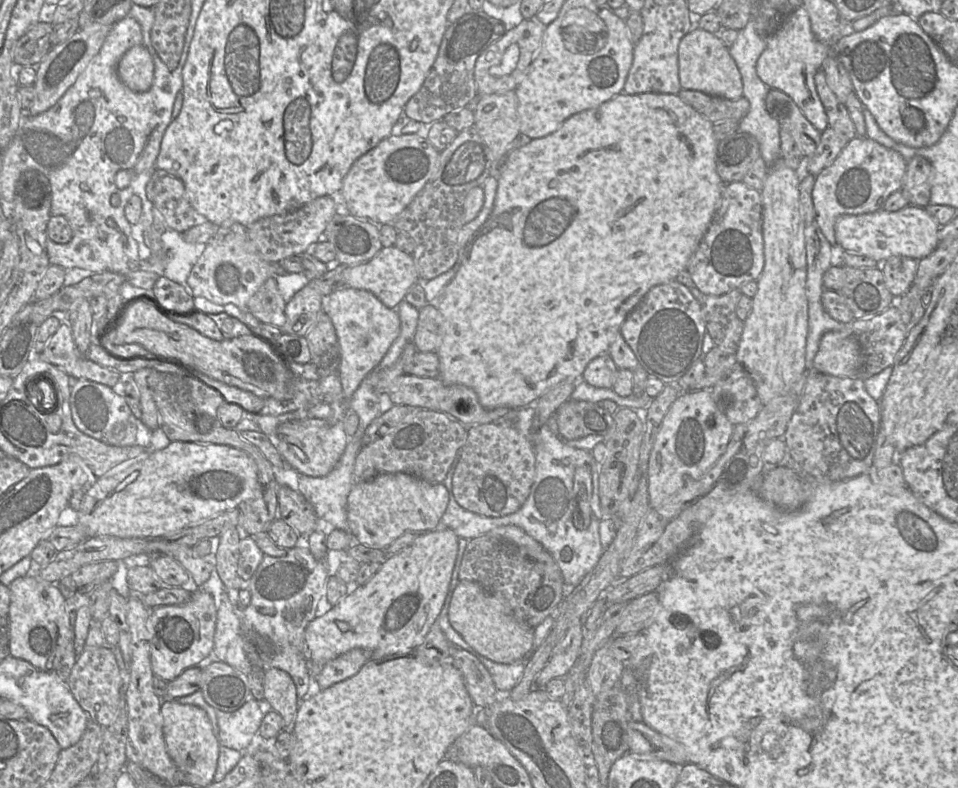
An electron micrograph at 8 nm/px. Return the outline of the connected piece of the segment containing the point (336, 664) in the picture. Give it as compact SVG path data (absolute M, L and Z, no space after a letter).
M353 648L327 661L317 675L319 687L324 690L354 676L371 658L372 655L369 651Z

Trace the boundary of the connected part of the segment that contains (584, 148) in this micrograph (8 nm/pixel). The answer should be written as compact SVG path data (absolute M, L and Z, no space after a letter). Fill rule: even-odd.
M620 93L598 107L576 113L566 119L554 133L543 138L525 140L516 145L505 157L503 162L496 168L495 175L498 180L498 187L493 210L487 221L477 230L467 242L466 246L460 249L458 259L460 268L453 279L447 284L444 290L438 295L438 309L442 315L441 321L441 343L435 351L439 357L438 377L445 384L461 384L472 388L477 394L480 405L486 409L506 407L519 409L523 406L532 405L536 399L546 390L562 381L574 381L583 379L582 374L588 363L594 358L608 353L609 347L615 336L620 332L620 326L629 312L643 298L643 296L654 286L675 281L678 274L686 269L691 255L698 247L703 238L715 210L720 202L721 191L724 183L716 171L716 151L718 141L714 137L713 124L706 117L698 113L690 105L684 102L678 95L663 93Z

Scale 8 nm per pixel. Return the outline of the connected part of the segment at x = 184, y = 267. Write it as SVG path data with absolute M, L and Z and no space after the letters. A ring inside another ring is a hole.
M135 224L131 226L132 236L139 247L140 270L151 271L159 277L164 276L177 282L190 295L193 295L192 289L187 284L187 279L207 244L187 242L184 233L167 229L161 235L161 241L165 247L165 259L161 260L152 254L150 248L145 245L144 230L143 227L138 227Z

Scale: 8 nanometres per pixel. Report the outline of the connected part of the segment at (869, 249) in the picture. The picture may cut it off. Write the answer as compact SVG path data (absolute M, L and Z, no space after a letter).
M909 205L893 212L882 208L860 215L841 215L835 224L835 236L837 244L844 250L868 256L877 262L884 262L893 256L920 260L938 246L939 228L924 208Z

